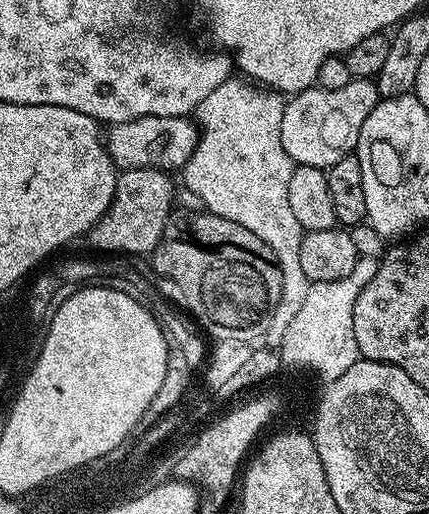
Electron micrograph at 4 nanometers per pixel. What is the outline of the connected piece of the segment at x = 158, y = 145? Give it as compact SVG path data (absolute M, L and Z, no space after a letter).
M190 116L142 117L117 123L106 130L105 140L109 155L120 170L149 167L164 171L182 170L199 142L198 124Z

